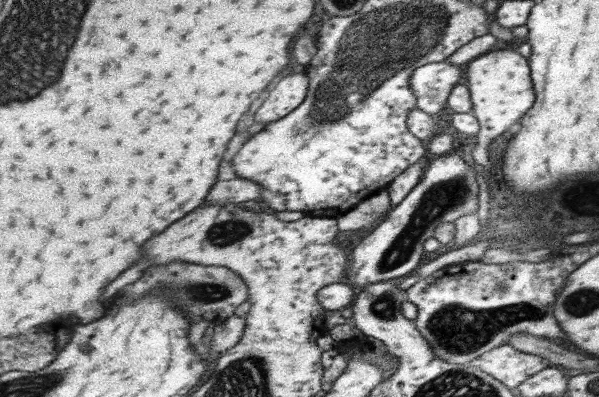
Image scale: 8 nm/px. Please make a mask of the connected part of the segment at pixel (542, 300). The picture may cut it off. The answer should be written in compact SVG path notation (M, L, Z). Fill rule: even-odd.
M559 255L543 263L505 263L505 265L485 265L481 261L465 262L447 266L445 273L436 281L433 277L421 279L408 292L408 301L418 308L415 320L420 333L434 348L435 354L451 363L466 364L481 357L501 345L509 345L515 333L525 333L534 337L547 339L565 339L565 333L559 324L548 314L555 302L559 289L564 285L565 273L557 273ZM497 285L507 285L505 291L495 291Z

